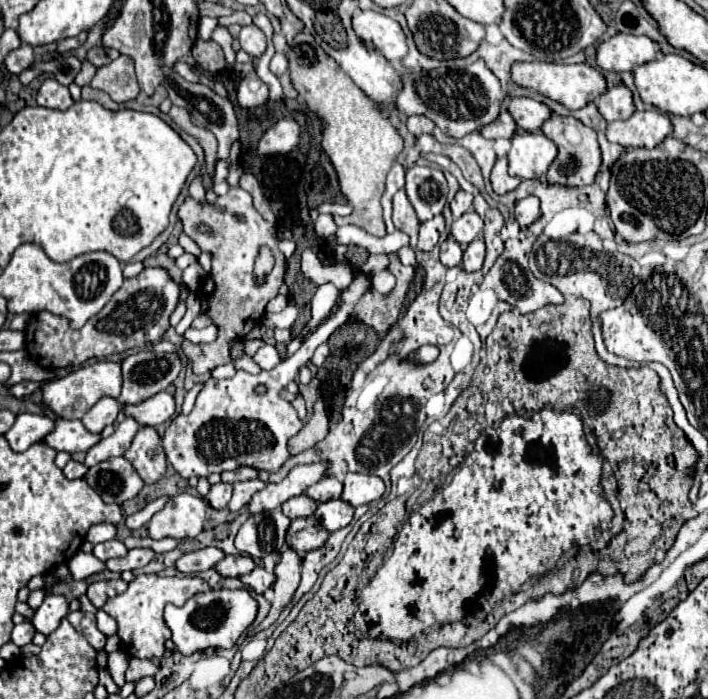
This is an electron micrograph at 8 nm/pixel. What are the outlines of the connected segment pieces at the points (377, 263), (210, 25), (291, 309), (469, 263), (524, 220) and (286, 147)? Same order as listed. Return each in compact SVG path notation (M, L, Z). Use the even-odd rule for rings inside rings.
M380 254L380 256L370 256L368 260L366 260L366 264L360 268L362 272L366 272L366 274L374 274L374 272L380 272L380 270L384 270L384 268L388 268L388 256L386 254Z
M200 18L200 26L198 26L198 38L200 40L210 40L214 28L218 26L218 20L214 18Z
M288 304L280 314L266 314L264 326L270 326L270 328L292 328L296 316L298 316L296 306Z
M476 238L476 242L470 242L466 246L462 266L466 272L476 272L482 268L482 262L484 262L484 240Z
M536 196L522 198L520 202L516 202L514 216L516 216L516 222L520 224L520 228L528 228L532 222L536 222L540 218L540 200Z
M283 118L264 132L264 136L258 142L258 154L288 154L298 146L300 134L302 130L296 120Z

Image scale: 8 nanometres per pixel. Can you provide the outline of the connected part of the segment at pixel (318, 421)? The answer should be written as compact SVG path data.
M318 400L316 406L314 406L314 414L312 418L304 424L304 428L288 442L288 450L290 454L300 454L312 446L316 446L316 442L324 440L326 434L328 434L328 414L326 414L326 408L324 408L324 402Z

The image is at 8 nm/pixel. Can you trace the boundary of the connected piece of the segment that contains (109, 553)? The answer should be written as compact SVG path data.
M108 540L108 542L102 542L102 544L94 546L94 556L102 562L106 562L110 558L126 556L126 552L128 552L128 548L120 540Z

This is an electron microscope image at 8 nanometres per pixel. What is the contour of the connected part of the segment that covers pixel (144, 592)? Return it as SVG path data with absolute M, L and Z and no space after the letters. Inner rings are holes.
M138 574L124 594L110 598L102 608L108 612L118 624L118 636L124 644L124 650L134 658L160 658L164 654L164 642L170 638L170 630L162 620L162 612L166 604L184 606L190 596L206 592L210 586L196 576L182 576L182 578L166 578L156 574Z

